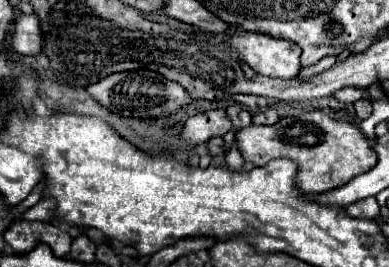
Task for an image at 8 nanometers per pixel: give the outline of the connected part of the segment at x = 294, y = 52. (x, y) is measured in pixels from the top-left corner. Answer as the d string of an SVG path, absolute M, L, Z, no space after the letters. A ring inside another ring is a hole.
M238 32L228 38L228 48L236 54L238 62L248 64L256 74L272 76L280 80L290 80L298 74L300 66L300 46L284 40L272 38L268 34Z

